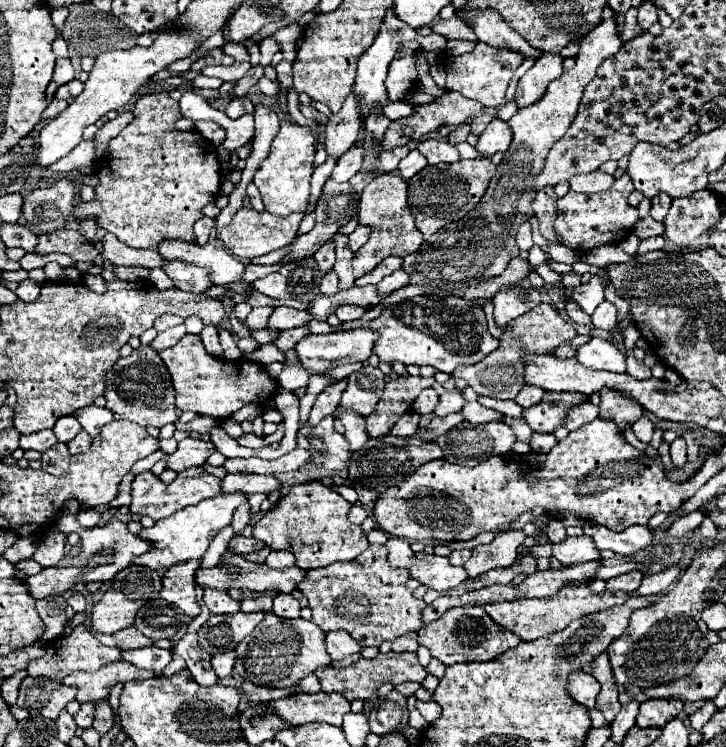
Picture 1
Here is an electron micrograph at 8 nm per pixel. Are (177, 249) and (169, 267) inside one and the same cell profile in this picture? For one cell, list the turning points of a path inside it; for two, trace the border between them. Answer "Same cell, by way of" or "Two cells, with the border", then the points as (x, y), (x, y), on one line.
Two cells, with the border (164, 261), (179, 260), (185, 263), (195, 264), (197, 267), (209, 268), (210, 278), (212, 279), (212, 282), (215, 285)

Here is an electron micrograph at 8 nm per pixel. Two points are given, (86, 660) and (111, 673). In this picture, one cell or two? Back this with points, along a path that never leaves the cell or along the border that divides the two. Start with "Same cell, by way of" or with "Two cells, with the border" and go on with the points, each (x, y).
Two cells, with the border (62, 683), (62, 680), (70, 674), (76, 672), (97, 672), (102, 666), (121, 659)

